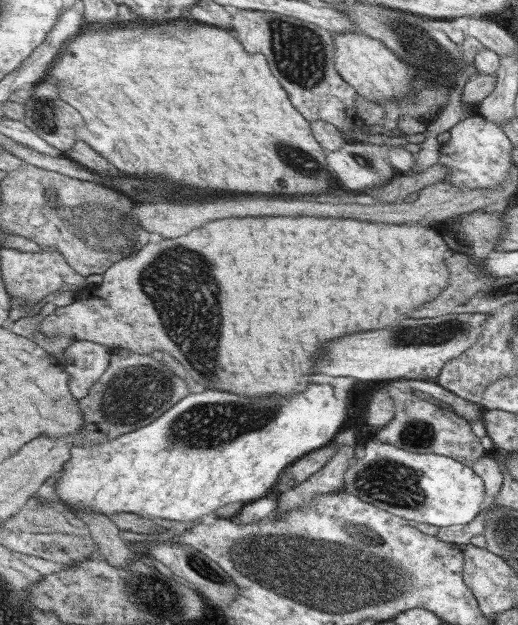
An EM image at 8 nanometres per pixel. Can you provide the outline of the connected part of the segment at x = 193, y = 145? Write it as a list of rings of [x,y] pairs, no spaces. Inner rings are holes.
[[[177,19],[177,21],[167,21],[167,23],[147,23],[147,21],[131,21],[131,23],[115,23],[115,25],[87,25],[81,29],[75,39],[71,39],[59,53],[57,61],[49,71],[45,71],[45,77],[39,81],[49,81],[57,85],[57,99],[69,101],[83,119],[87,121],[85,125],[77,125],[77,135],[79,141],[87,141],[91,149],[95,149],[101,157],[105,157],[109,163],[117,165],[123,173],[127,175],[141,175],[141,177],[159,177],[167,179],[171,183],[179,185],[189,185],[199,191],[243,191],[243,193],[271,193],[271,191],[283,191],[283,195],[321,195],[325,189],[331,187],[333,179],[337,179],[335,173],[329,171],[325,165],[323,151],[319,143],[313,139],[311,129],[307,119],[293,107],[291,95],[285,91],[277,75],[273,75],[271,63],[265,55],[259,53],[247,53],[241,41],[229,31],[213,25],[203,25],[197,21],[187,21],[187,19]]]

